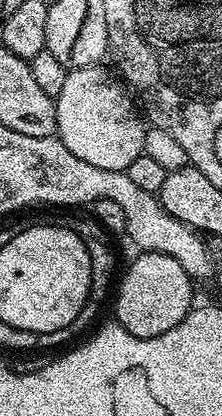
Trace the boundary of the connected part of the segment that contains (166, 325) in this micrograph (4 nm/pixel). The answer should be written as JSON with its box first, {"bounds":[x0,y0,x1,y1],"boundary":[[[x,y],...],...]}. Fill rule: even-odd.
{"bounds":[115,252,193,338],"boundary":[[[139,252],[136,260],[127,268],[127,273],[123,276],[123,281],[118,281],[115,296],[115,316],[119,319],[118,327],[122,331],[133,334],[137,338],[157,338],[157,334],[165,334],[171,332],[173,326],[184,323],[187,319],[187,313],[193,307],[191,301],[191,284],[193,284],[192,276],[187,273],[181,266],[181,262],[177,262],[177,258],[173,258],[164,252]]]}

